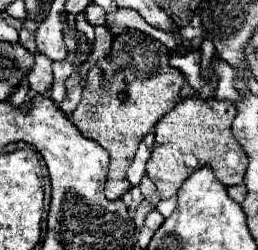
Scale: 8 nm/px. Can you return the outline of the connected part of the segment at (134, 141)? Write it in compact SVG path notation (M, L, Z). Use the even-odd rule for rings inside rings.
M125 29L113 35L109 55L101 57L89 69L81 103L71 113L71 121L85 137L97 141L111 155L105 185L105 195L109 199L119 199L131 187L127 181L127 167L135 157L137 145L155 123L177 105L183 81L183 73L169 65L169 49L137 29Z

